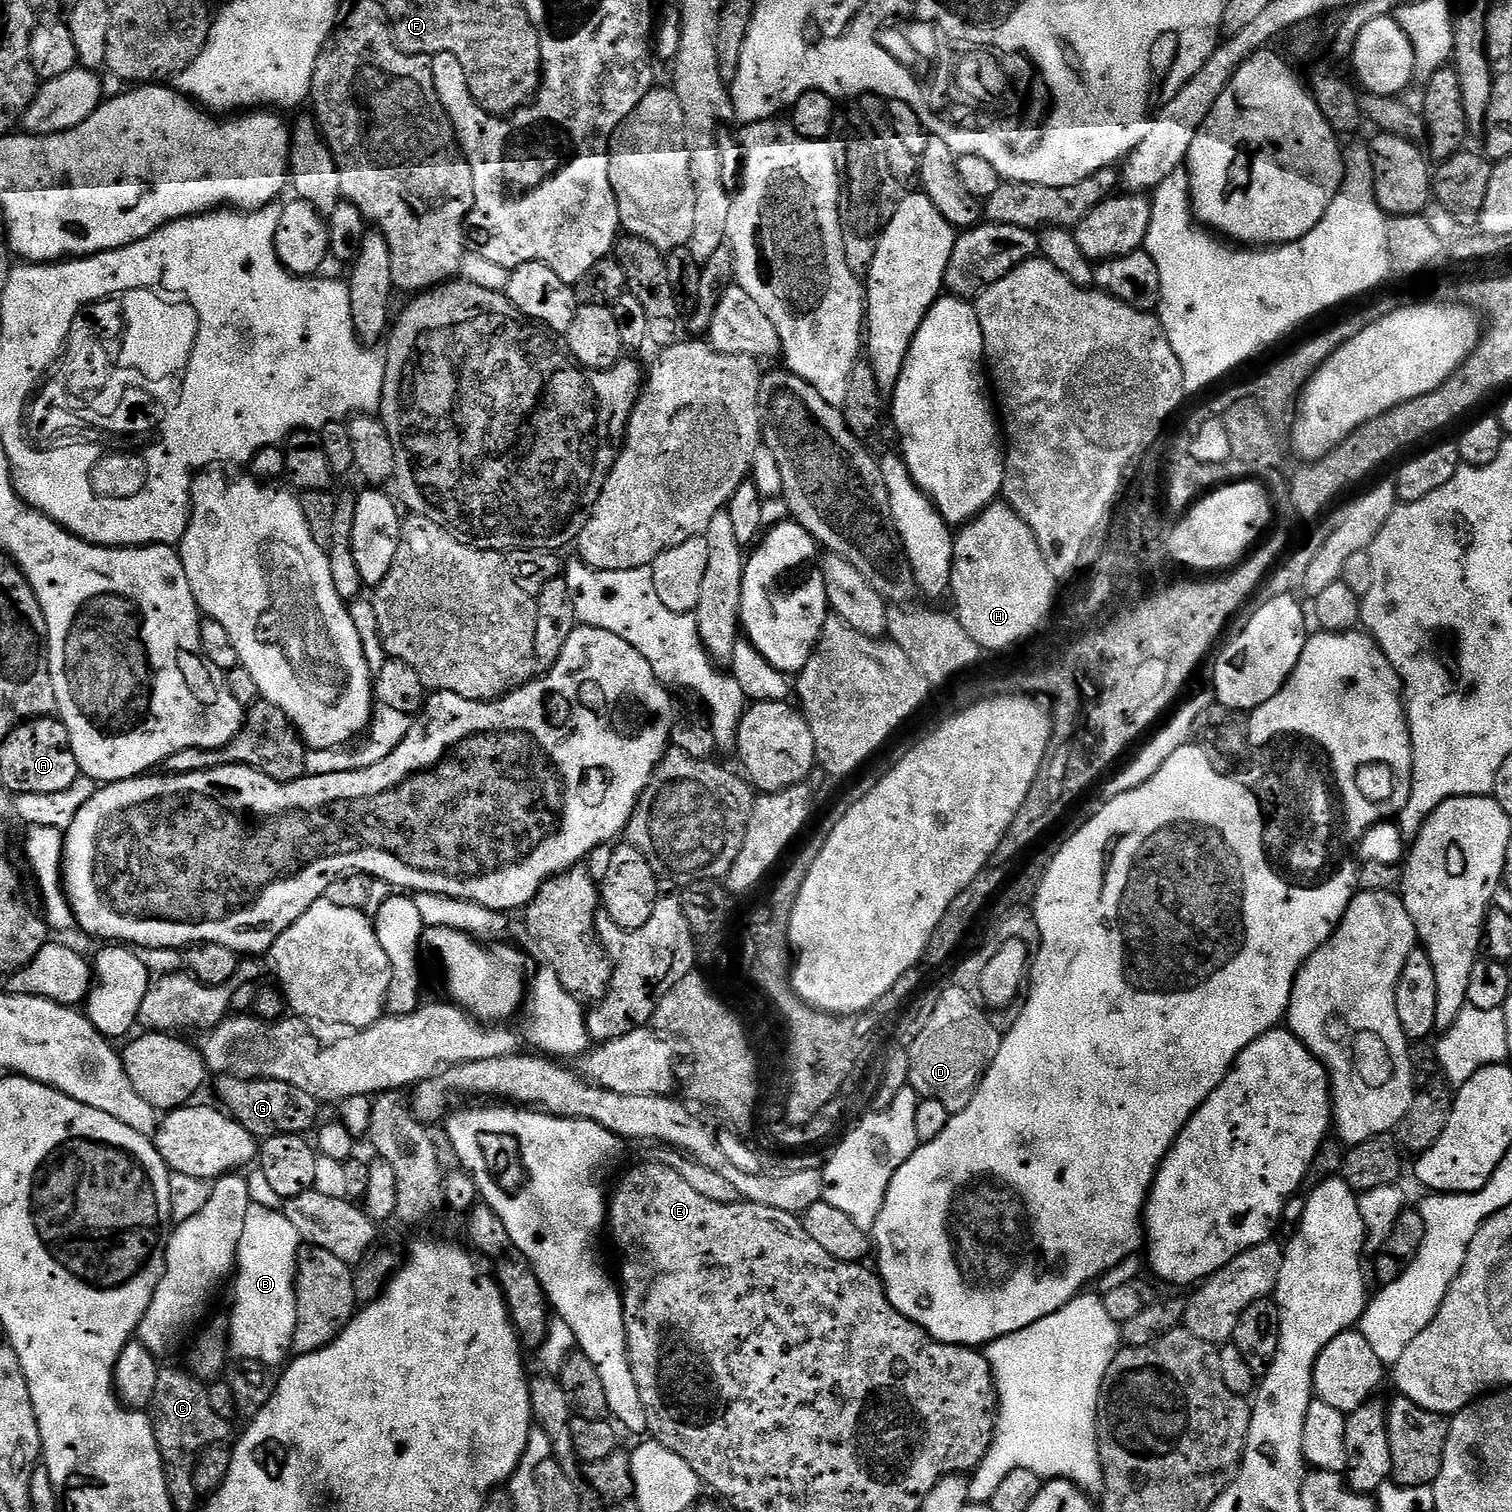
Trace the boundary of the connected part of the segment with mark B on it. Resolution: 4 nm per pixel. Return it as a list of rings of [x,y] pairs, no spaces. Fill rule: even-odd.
[[[259,1168],[250,1171],[245,1180],[252,1205],[246,1210],[246,1226],[242,1226],[242,1238],[236,1251],[236,1301],[232,1304],[228,1338],[233,1357],[277,1366],[283,1365],[292,1352],[296,1329],[296,1255],[302,1241],[298,1230],[294,1230],[280,1211],[283,1200],[271,1188],[266,1174]]]

